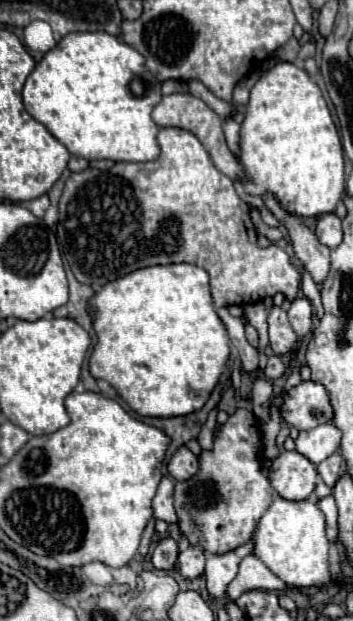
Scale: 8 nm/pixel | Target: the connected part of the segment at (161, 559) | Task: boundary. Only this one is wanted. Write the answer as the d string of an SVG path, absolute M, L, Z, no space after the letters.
M164 538L158 542L152 554L152 564L156 570L170 570L178 560L178 544L174 538Z

